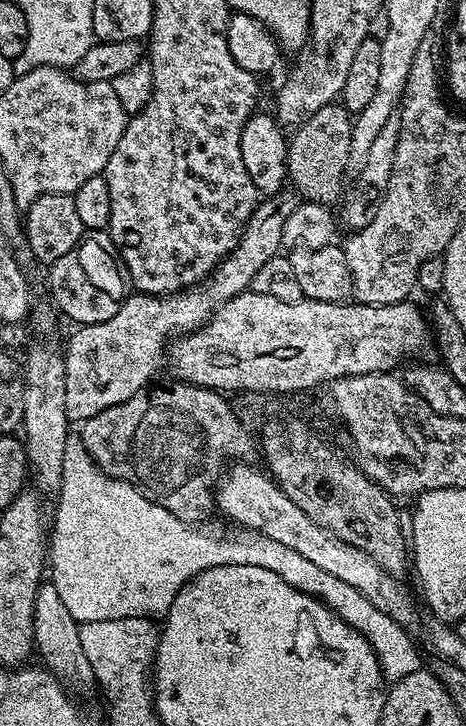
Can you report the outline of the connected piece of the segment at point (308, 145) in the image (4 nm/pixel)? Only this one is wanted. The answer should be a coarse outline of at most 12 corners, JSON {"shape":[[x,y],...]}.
{"shape":[[333,102],[288,141],[288,180],[332,206],[346,188],[353,117]]}

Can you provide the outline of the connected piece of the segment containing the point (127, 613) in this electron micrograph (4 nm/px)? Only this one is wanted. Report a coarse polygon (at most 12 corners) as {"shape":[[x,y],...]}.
{"shape":[[69,435],[56,589],[77,624],[167,617],[199,572],[262,566],[421,671],[410,632],[259,534],[187,524]]}

